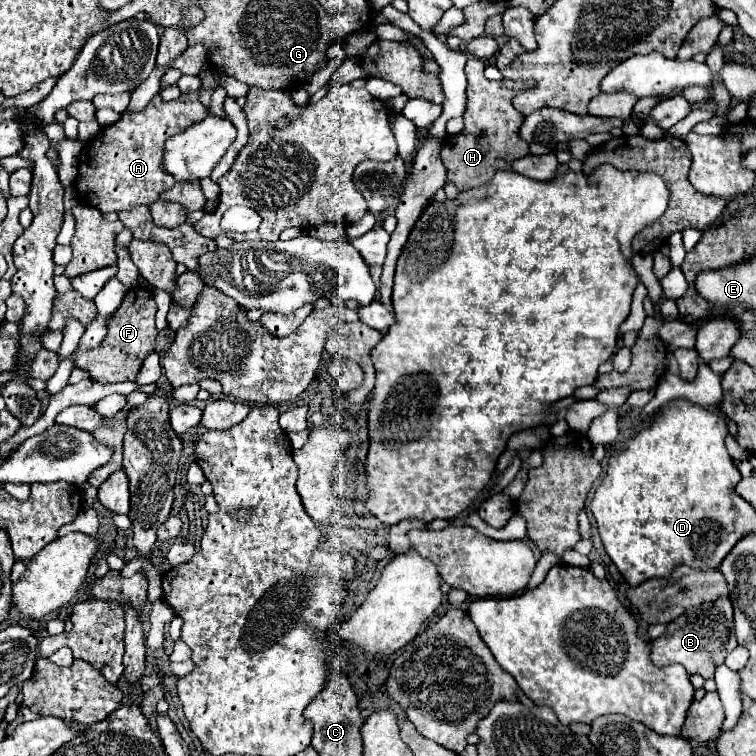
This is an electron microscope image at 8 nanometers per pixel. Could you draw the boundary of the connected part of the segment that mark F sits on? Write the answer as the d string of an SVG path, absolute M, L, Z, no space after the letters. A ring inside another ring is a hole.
M133 286L125 294L121 306L111 314L107 320L107 336L103 342L87 352L73 352L73 364L75 368L85 370L91 380L99 384L109 384L109 382L125 382L125 380L135 380L143 358L149 352L155 352L155 338L157 338L157 328L155 328L155 312L157 304L153 300L153 292L149 288Z

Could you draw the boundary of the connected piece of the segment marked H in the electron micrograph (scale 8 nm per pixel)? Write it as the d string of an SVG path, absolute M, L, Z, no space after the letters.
M469 58L465 66L467 74L467 102L463 120L465 126L459 134L447 136L441 146L441 162L447 168L447 180L457 186L459 192L487 184L497 170L511 172L511 162L529 154L529 146L521 140L519 128L523 124L523 114L513 108L513 98L533 88L533 80L499 80L491 82L483 76L485 64L477 58Z

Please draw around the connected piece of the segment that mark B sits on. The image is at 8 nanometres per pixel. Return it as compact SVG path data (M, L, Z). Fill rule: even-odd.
M721 596L715 602L693 606L685 614L669 622L665 634L651 642L651 662L655 666L681 664L689 674L701 674L703 678L713 678L715 668L723 664L725 656L735 646L737 646L737 636L733 626L731 600L727 596Z

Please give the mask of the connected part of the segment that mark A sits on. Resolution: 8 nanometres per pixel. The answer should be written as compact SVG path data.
M181 94L177 100L165 102L161 96L153 96L151 102L139 112L125 112L121 118L91 138L79 156L79 174L73 188L79 200L107 212L121 212L141 204L155 202L163 192L173 188L175 180L161 172L161 148L169 136L183 132L185 128L205 120L205 106L197 94Z

